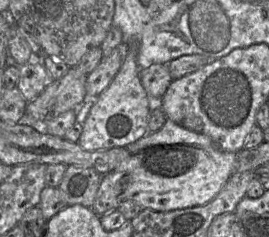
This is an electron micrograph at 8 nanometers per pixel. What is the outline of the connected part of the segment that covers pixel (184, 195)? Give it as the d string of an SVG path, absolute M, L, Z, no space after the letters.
M167 118L160 130L148 133L127 145L126 157L114 171L124 172L127 175L123 200L135 202L142 210L171 211L200 206L211 201L233 174L235 164L236 153L221 150L208 136L186 129Z

